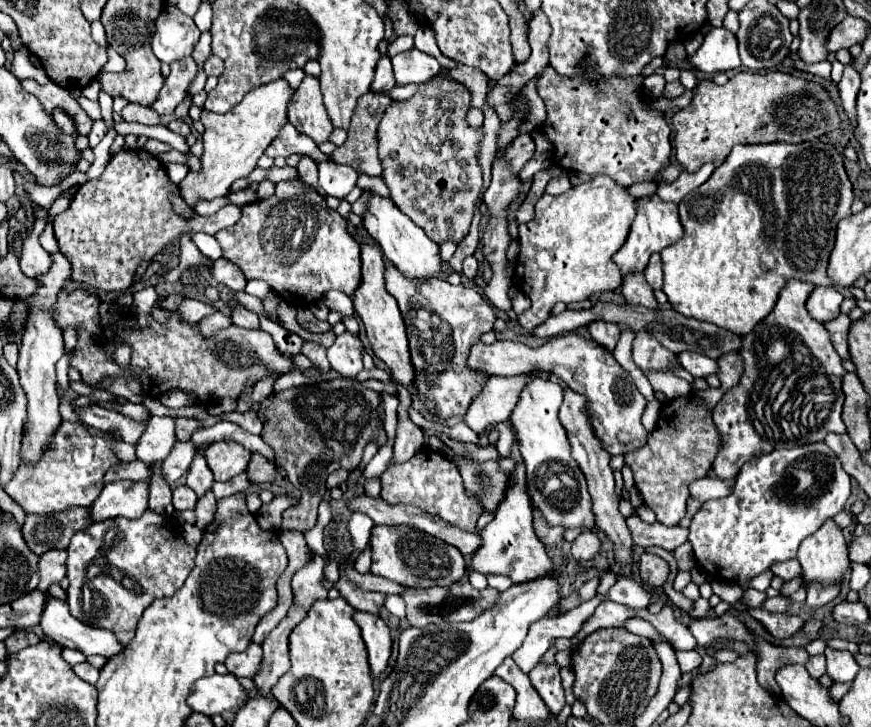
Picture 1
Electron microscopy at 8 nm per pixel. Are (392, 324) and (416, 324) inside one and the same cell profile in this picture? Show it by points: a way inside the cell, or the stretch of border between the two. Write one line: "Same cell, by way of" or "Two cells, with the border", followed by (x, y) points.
Two cells, with the border (387, 263), (385, 271), (386, 290), (397, 300), (406, 325), (409, 351), (414, 367), (414, 386), (422, 396), (433, 402)

